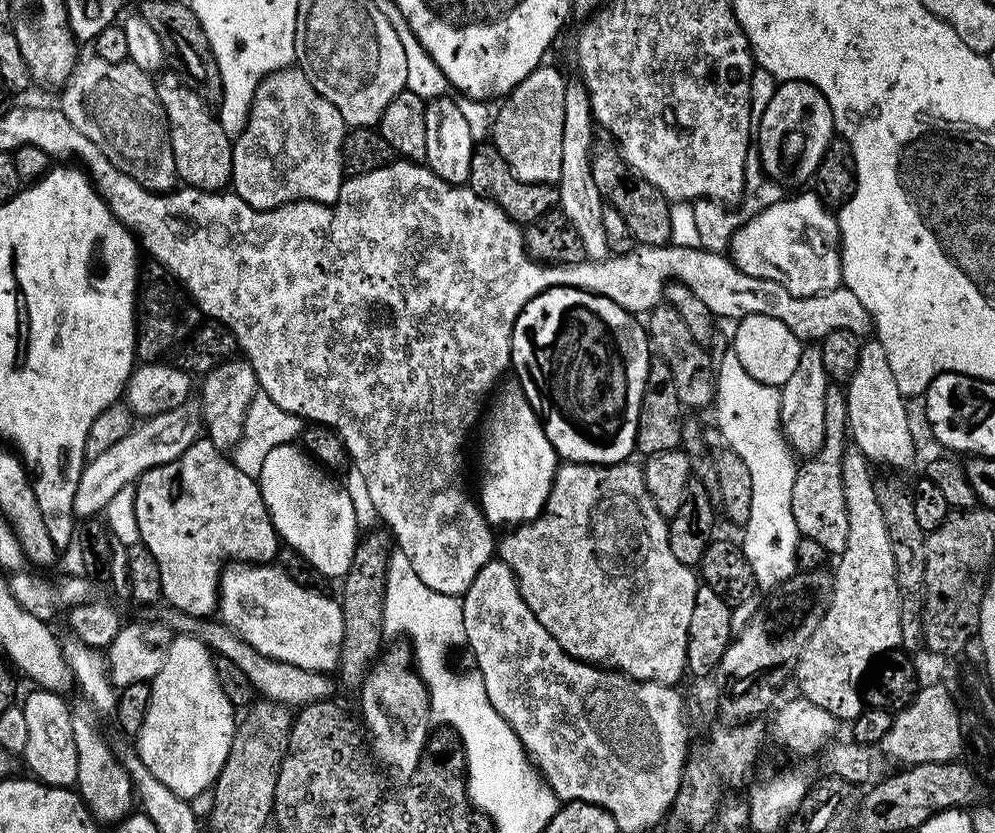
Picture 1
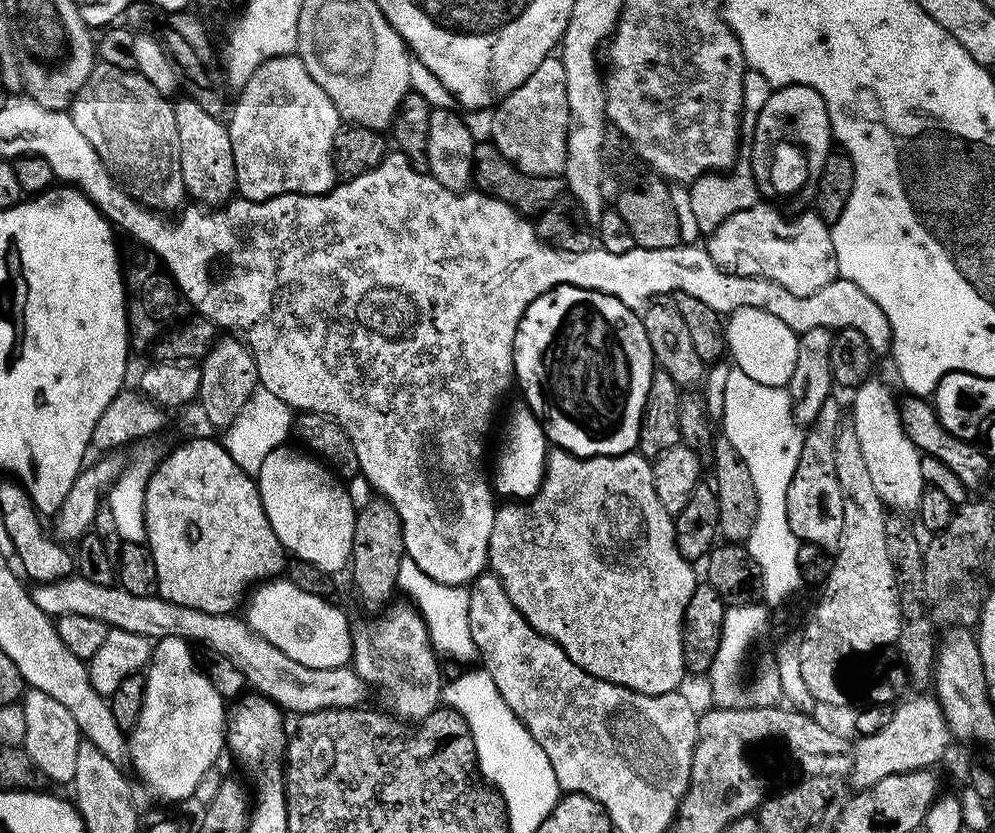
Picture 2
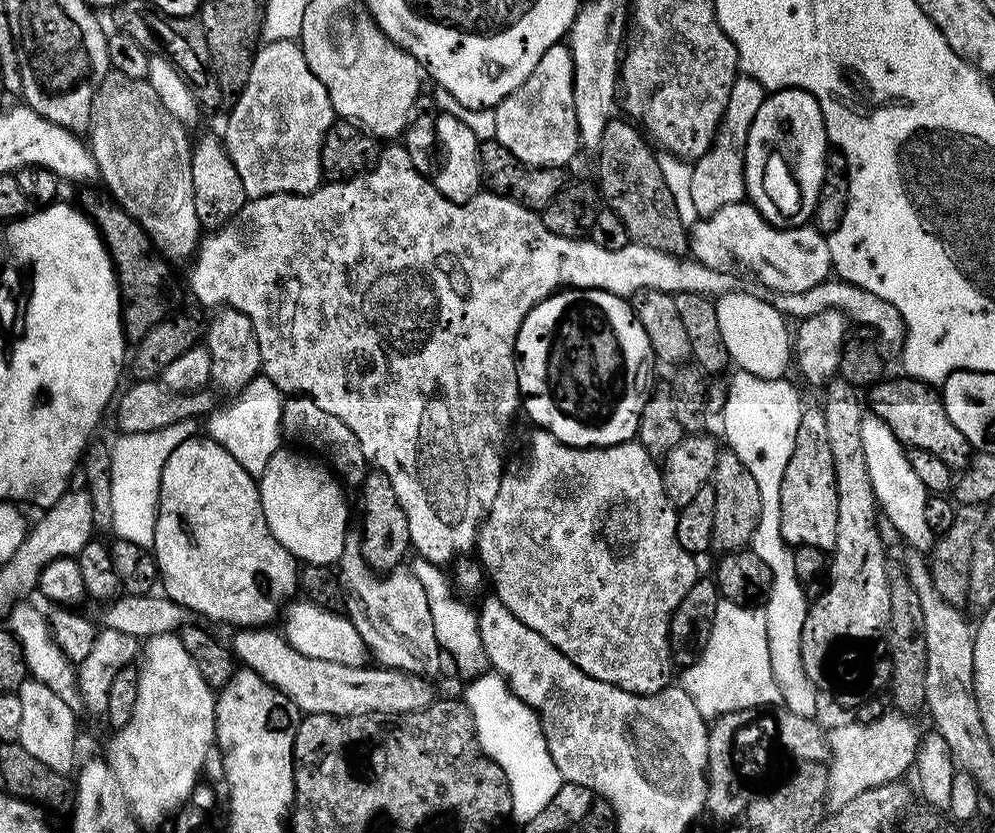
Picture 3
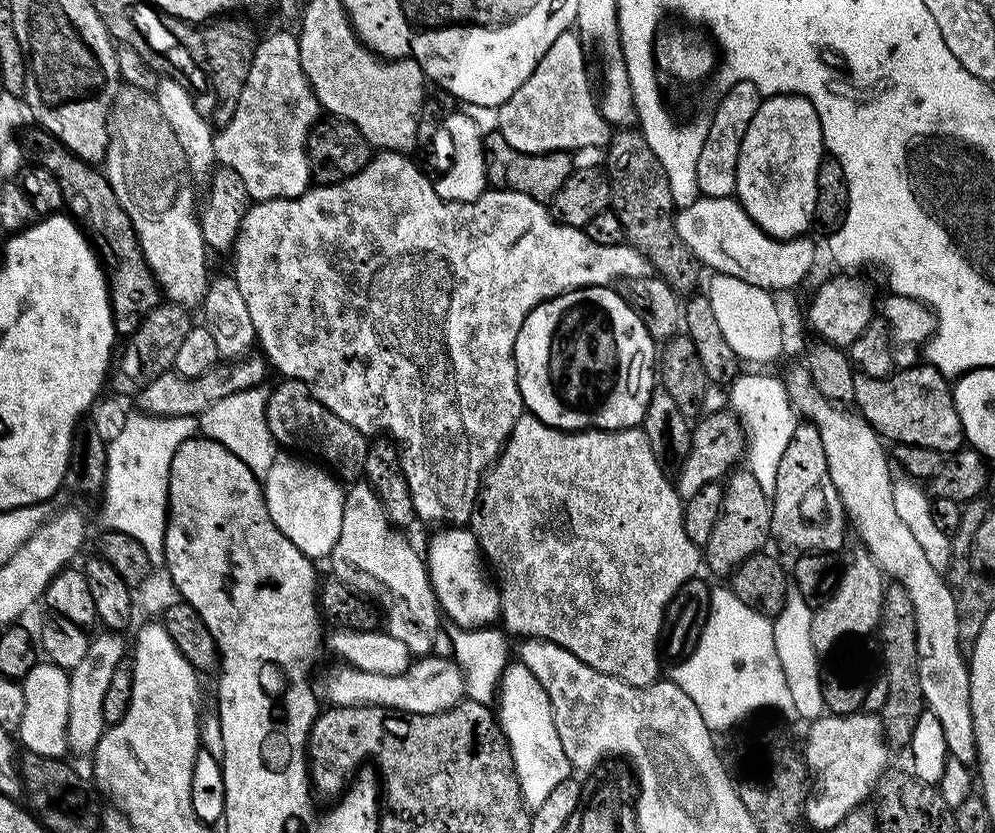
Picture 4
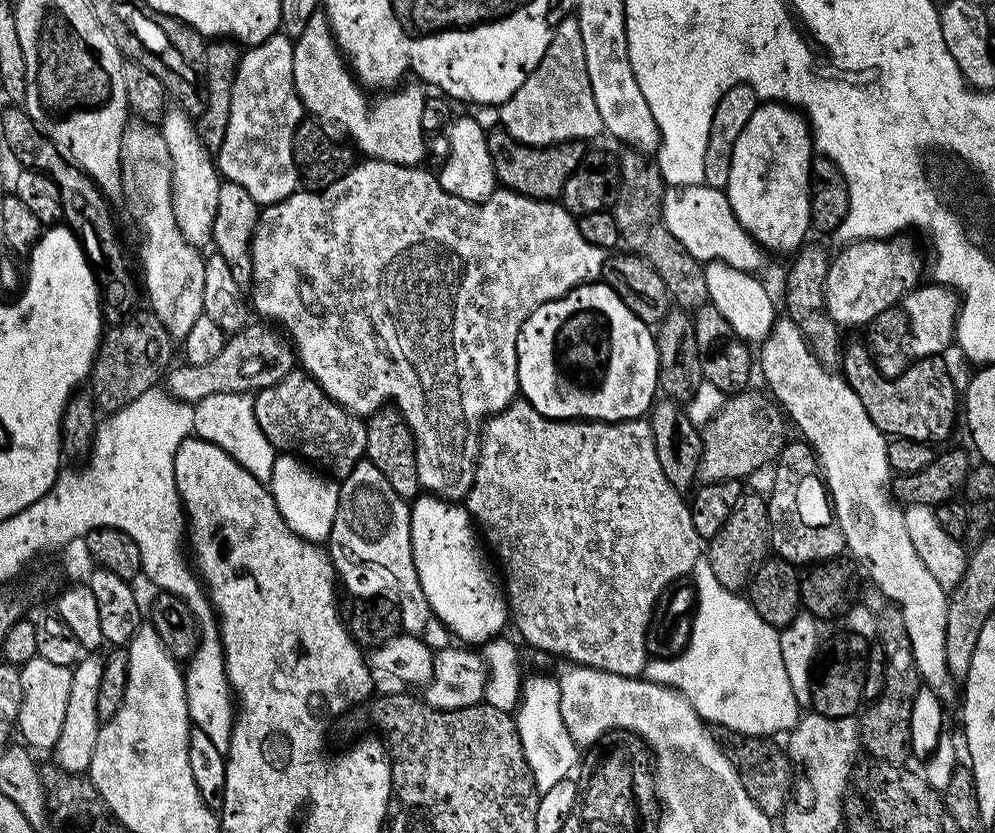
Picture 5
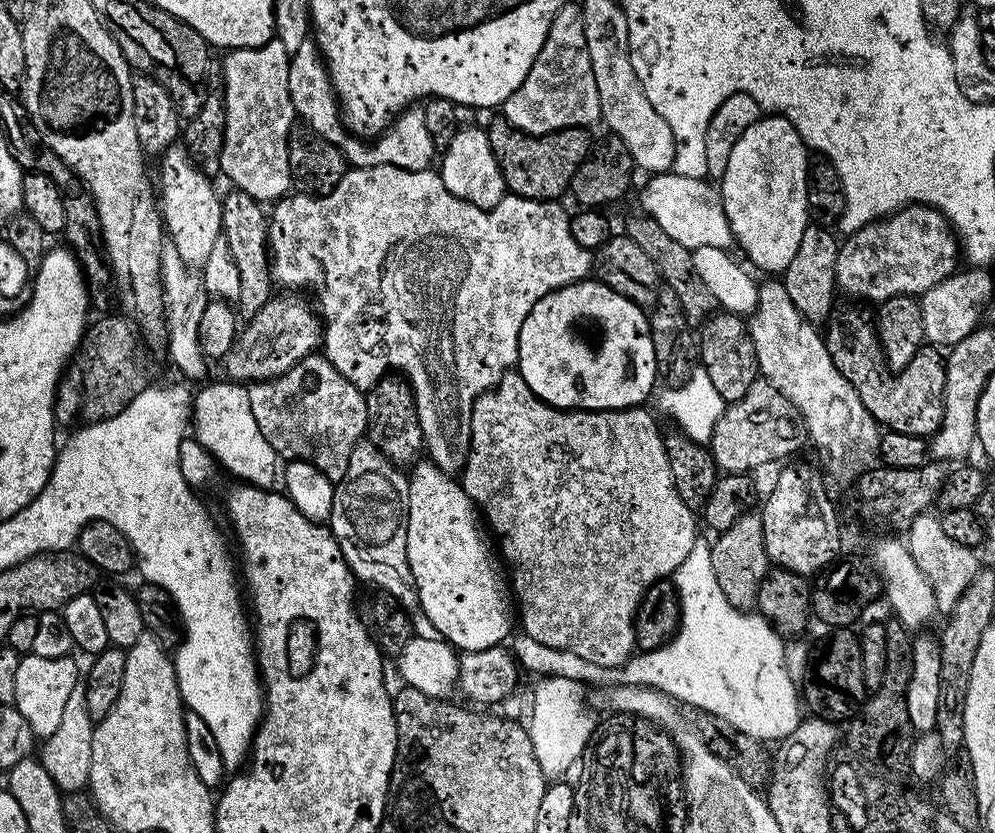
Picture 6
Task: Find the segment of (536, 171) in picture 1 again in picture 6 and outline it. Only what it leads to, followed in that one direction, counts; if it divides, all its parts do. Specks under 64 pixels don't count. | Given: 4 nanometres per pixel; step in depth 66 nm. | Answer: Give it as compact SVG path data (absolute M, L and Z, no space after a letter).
M566 2L554 14L554 22L550 22L546 42L542 42L530 74L506 98L502 116L518 131L531 136L545 136L563 128L587 129L588 124L601 123L598 86L594 82L594 66L590 66L590 50L586 50L586 22L579 3Z

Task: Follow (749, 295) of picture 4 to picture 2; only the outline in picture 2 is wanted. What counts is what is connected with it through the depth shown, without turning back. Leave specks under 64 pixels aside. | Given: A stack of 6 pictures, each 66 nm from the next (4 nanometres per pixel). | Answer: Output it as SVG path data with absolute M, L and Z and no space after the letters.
M742 306L727 313L724 338L727 355L732 355L731 363L740 368L742 374L754 378L754 382L762 382L762 386L788 385L790 374L794 374L794 362L798 362L800 337L782 318L774 318L774 314L766 314L766 310L754 310L754 306Z

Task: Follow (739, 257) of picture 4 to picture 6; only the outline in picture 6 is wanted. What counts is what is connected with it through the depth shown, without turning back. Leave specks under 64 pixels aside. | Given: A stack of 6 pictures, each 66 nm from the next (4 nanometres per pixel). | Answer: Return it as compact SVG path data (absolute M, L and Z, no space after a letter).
M671 170L655 173L649 180L652 181L645 186L640 196L640 204L644 207L641 209L652 216L654 222L658 222L658 226L666 230L670 238L674 238L674 242L682 242L682 246L690 250L702 246L725 250L733 247L734 237L715 183L707 179L682 178Z

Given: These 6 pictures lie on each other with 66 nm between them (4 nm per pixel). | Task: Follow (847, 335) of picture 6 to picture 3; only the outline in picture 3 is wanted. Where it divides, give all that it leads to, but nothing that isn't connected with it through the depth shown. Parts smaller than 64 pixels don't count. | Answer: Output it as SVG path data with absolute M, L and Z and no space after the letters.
M903 378L904 380L881 379L871 385L872 392L866 396L866 404L869 409L894 434L905 447L930 450L944 465L953 472L961 472L968 468L968 464L974 454L972 444L969 442L962 430L950 422L946 414L944 397L931 384L925 384L923 380Z

